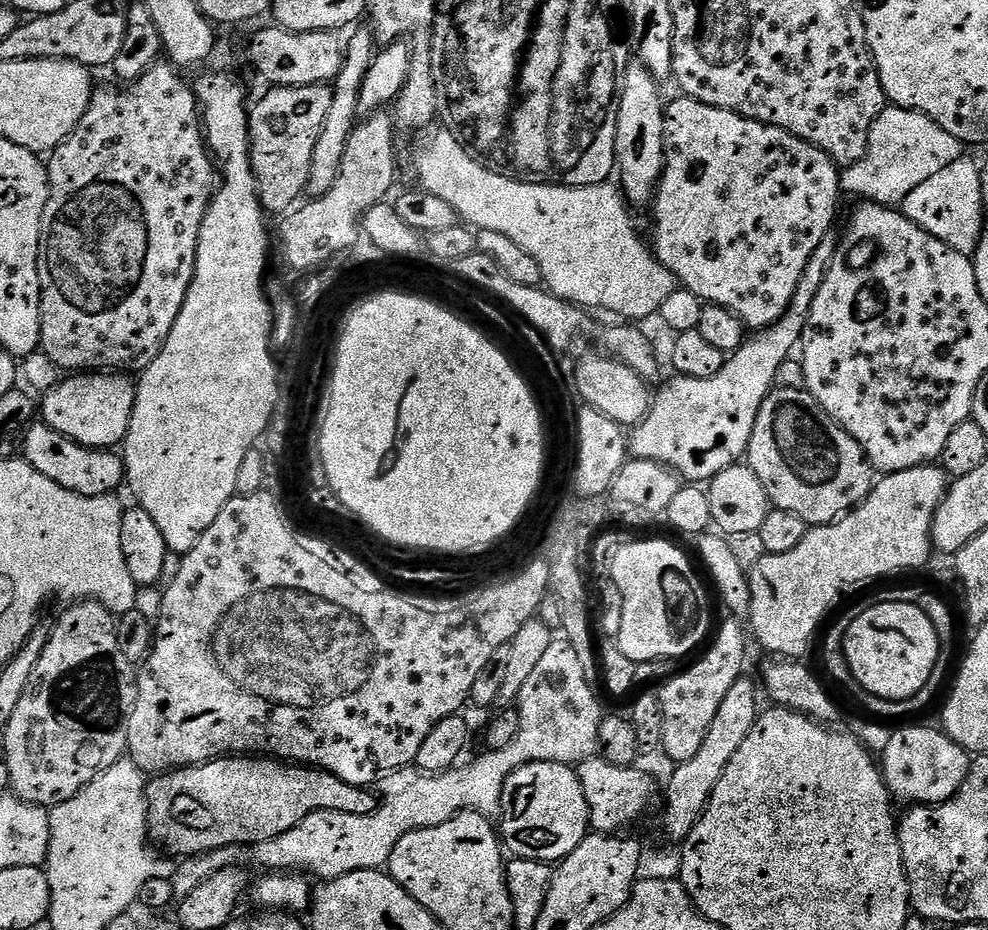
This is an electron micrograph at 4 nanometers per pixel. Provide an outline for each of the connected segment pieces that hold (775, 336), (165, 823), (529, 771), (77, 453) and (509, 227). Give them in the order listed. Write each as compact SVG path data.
M835 235L824 237L818 250L810 254L810 262L806 262L806 270L802 270L794 298L790 298L790 307L782 318L768 328L759 329L753 340L752 337L745 339L743 346L725 359L722 370L718 370L714 378L686 378L676 374L669 384L662 385L657 392L655 389L644 420L630 432L633 457L665 464L688 482L713 480L722 470L745 459L750 434L754 434L754 422L758 422L758 410L762 410L762 402L776 383L778 368L801 343L810 318L810 306L814 306L814 298L818 298L818 289L826 278L826 270L830 270L830 262L834 262L837 243Z
M233 754L227 758L209 760L206 764L194 764L177 768L149 779L148 790L148 838L153 849L172 858L202 854L206 850L218 850L222 846L251 846L286 834L290 826L298 826L302 818L311 812L349 812L370 814L376 809L378 796L368 788L355 788L311 766L289 766L275 758L253 758L248 754Z
M534 762L514 770L502 790L498 832L503 847L521 861L565 860L590 835L588 803L577 769L571 764Z
M33 422L22 433L22 459L38 474L58 482L62 490L83 496L111 496L119 493L125 483L124 457L119 451L107 448L87 448L54 430L43 422Z
M446 130L439 131L421 146L416 156L419 187L450 202L457 217L465 225L476 230L506 234L506 238L518 242L518 246L522 246L522 250L526 250L526 254L538 262L543 287L553 296L562 298L572 306L581 304L584 308L601 308L604 312L613 312L616 318L624 322L640 322L636 320L648 320L651 316L653 319L659 313L662 302L666 302L666 298L676 292L678 281L671 267L661 264L650 251L649 245L640 241L632 225L632 216L628 213L629 205L615 183L570 188L563 184L511 180L502 174L488 171L455 136Z

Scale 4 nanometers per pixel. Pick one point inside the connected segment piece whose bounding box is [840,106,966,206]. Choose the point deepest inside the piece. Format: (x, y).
(905, 148)

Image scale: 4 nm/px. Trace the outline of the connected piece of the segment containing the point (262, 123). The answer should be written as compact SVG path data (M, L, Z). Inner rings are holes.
M307 84L301 88L272 86L267 90L269 92L256 105L252 104L248 113L248 156L252 159L252 177L256 180L261 208L268 214L284 214L301 199L300 195L305 195L310 178L310 158L318 143L318 134L322 134L322 122L326 122L326 114L330 111L332 90L328 84Z

